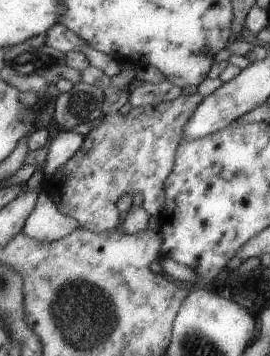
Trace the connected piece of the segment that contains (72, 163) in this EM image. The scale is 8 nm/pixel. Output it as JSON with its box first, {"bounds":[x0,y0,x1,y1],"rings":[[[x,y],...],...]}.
{"bounds":[42,92,205,232],"rings":[[[196,92],[192,95],[179,95],[174,101],[166,101],[166,103],[157,103],[154,105],[146,105],[146,107],[133,107],[127,115],[122,115],[119,112],[109,112],[108,114],[103,116],[102,123],[100,123],[99,127],[94,127],[91,131],[84,136],[84,143],[82,147],[74,153],[72,157],[70,157],[70,161],[66,161],[62,167],[58,167],[58,171],[54,173],[54,177],[46,177],[46,181],[44,181],[44,185],[42,186],[42,190],[46,195],[49,195],[56,204],[58,211],[62,213],[62,215],[67,215],[68,217],[73,217],[80,223],[79,227],[82,229],[86,229],[92,232],[103,232],[104,230],[110,231],[116,228],[120,228],[120,224],[118,223],[119,214],[116,209],[116,201],[122,197],[122,195],[136,195],[136,193],[140,193],[143,197],[143,207],[146,211],[154,217],[159,216],[166,203],[166,196],[163,194],[165,191],[165,181],[168,175],[170,175],[170,171],[174,167],[175,155],[177,151],[177,147],[184,135],[184,127],[186,127],[186,123],[190,121],[191,115],[194,115],[196,109],[198,109],[198,104],[202,103],[202,100],[205,97],[200,95],[200,92]]]}

